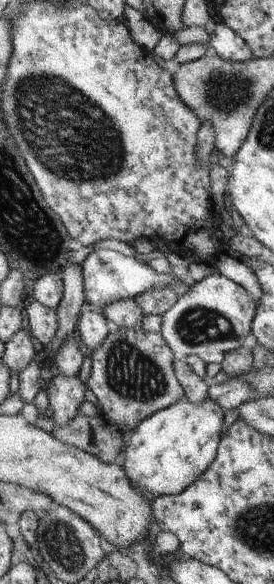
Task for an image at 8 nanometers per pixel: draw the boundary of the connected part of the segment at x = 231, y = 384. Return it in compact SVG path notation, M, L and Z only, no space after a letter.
M233 377L220 385L209 382L207 398L216 401L226 412L255 399L255 392L244 378Z

